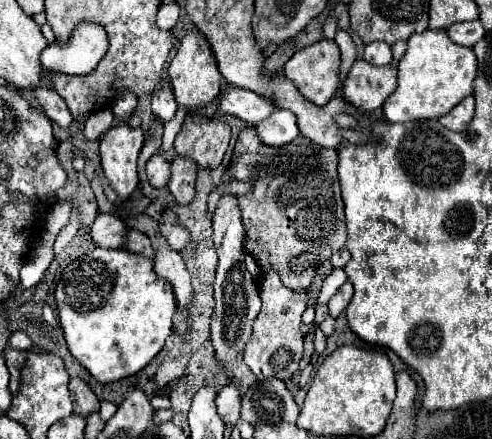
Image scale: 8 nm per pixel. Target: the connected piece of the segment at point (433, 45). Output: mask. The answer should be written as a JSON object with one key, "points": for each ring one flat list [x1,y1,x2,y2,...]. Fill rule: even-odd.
{"points":[[425,30,413,34,407,40,407,52,397,66,397,88,383,104,383,116,387,122,409,122,439,118,453,104,459,104,465,96,473,92,475,80,475,54,467,46,455,44,445,30]]}

